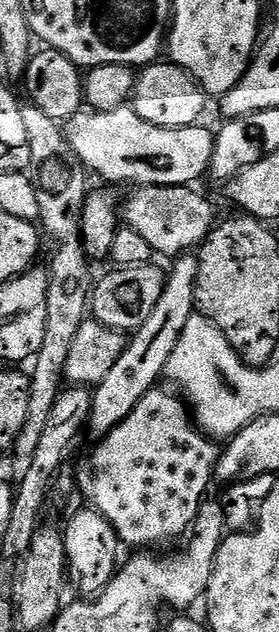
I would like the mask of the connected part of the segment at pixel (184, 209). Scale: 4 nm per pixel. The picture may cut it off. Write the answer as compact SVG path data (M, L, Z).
M140 186L122 208L122 216L127 227L138 230L146 242L150 242L153 253L171 258L179 258L199 249L204 240L212 233L218 215L212 204L195 187L178 186Z

